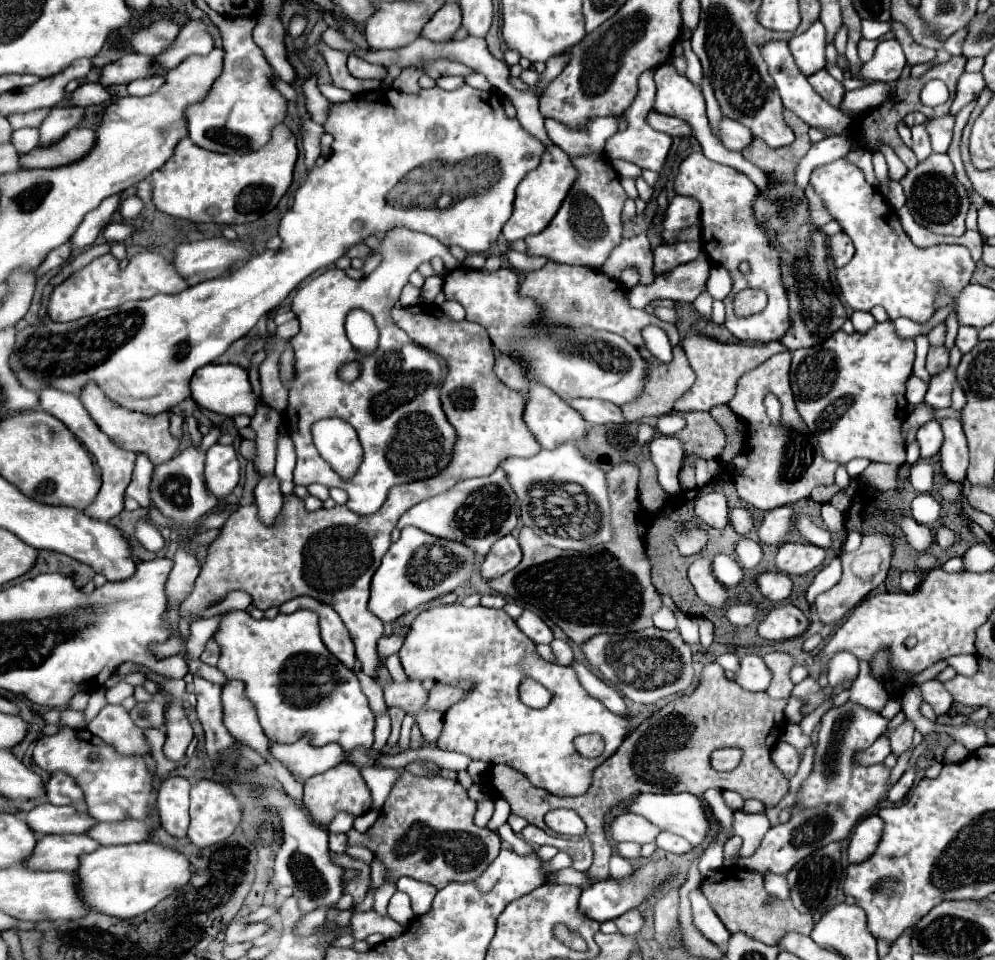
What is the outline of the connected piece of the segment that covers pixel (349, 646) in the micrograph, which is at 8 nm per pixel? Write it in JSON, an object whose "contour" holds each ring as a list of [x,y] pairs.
{"contour":[[[298,596],[298,598],[292,598],[292,600],[284,602],[280,606],[280,612],[290,614],[290,612],[296,612],[300,608],[310,608],[320,616],[320,632],[322,632],[322,640],[324,640],[326,648],[340,662],[344,662],[348,668],[354,668],[354,664],[356,664],[354,644],[346,626],[344,626],[344,622],[340,620],[340,616],[328,604],[322,604],[314,598],[304,598],[304,596]]]}

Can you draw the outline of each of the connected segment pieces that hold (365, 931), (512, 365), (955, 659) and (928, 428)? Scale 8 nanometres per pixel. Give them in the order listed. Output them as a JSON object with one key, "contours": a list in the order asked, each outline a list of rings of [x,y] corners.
{"contours":[[[[356,912],[352,918],[352,934],[356,940],[364,940],[370,934],[382,934],[388,938],[398,938],[404,932],[404,926],[392,920],[390,916],[380,916],[378,912]]],[[[498,356],[498,360],[496,360],[496,376],[506,384],[506,386],[510,386],[512,390],[526,390],[526,386],[528,386],[528,378],[522,374],[522,368],[512,360],[512,358],[508,358],[508,356]]],[[[956,655],[948,658],[946,662],[952,666],[958,674],[972,676],[978,669],[975,655]]],[[[936,420],[926,422],[924,426],[918,428],[916,434],[918,446],[920,446],[920,458],[932,458],[938,454],[940,446],[942,446],[942,430],[940,424]]]]}

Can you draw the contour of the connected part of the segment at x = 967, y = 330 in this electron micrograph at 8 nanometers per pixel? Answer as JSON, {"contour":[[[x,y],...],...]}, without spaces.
{"contour":[[[960,326],[958,336],[956,336],[956,348],[962,354],[968,354],[976,344],[978,344],[978,330],[970,326]]]}

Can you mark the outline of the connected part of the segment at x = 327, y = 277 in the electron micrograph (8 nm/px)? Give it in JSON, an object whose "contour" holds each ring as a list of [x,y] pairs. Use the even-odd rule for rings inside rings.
{"contour":[[[392,228],[382,240],[378,254],[382,256],[382,264],[358,282],[352,282],[344,270],[332,268],[296,292],[292,312],[300,322],[300,332],[292,338],[292,348],[298,374],[290,384],[290,404],[284,412],[298,454],[294,484],[308,486],[318,482],[326,488],[342,488],[348,494],[346,508],[362,516],[374,514],[384,504],[386,492],[392,486],[438,474],[448,464],[456,440],[454,428],[448,424],[438,398],[438,388],[446,378],[444,360],[416,346],[416,342],[394,324],[390,310],[398,302],[408,276],[422,262],[440,256],[450,270],[460,266],[460,262],[436,238],[408,228]],[[354,308],[372,314],[376,328],[380,326],[380,352],[372,356],[360,356],[346,338],[344,320]],[[354,360],[360,364],[360,376],[354,382],[344,382],[338,372]],[[324,418],[346,420],[354,426],[362,442],[362,470],[348,482],[342,482],[314,448],[310,428]]]}

